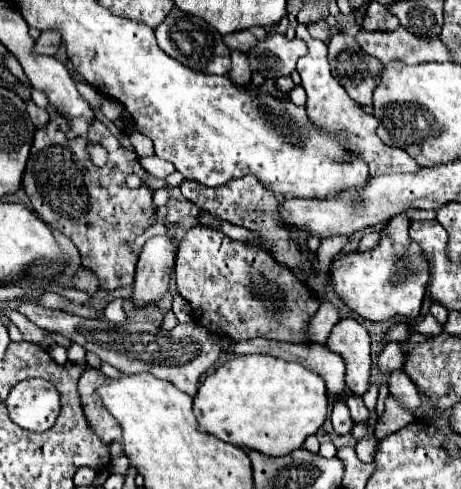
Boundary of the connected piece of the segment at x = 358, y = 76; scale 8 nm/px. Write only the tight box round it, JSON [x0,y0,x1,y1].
[329,33,383,105]

